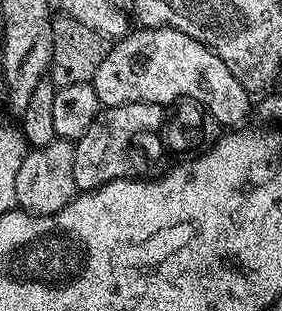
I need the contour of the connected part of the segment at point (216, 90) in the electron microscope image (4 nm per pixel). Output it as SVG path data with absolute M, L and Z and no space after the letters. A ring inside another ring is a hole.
M140 27L129 30L123 39L115 40L107 48L102 65L98 65L98 73L94 73L91 83L94 93L98 93L101 108L130 105L131 103L159 103L171 105L178 99L193 99L198 101L204 110L220 123L221 128L236 129L248 115L248 110L253 110L250 93L226 69L226 61L218 57L202 41L194 41L194 37L186 37L186 33L178 33L173 27Z

